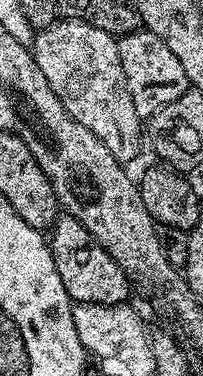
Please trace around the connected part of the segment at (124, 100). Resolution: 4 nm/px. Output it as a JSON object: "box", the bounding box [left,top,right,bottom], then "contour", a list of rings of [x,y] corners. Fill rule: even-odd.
{"box":[30,19,142,161],"contour":[[[65,19],[51,23],[45,31],[35,32],[34,38],[30,44],[32,56],[36,58],[38,69],[42,69],[42,77],[50,81],[50,89],[62,101],[66,113],[78,125],[90,129],[110,153],[121,161],[132,159],[140,151],[140,139],[142,143],[142,121],[134,113],[132,98],[128,88],[124,86],[124,70],[120,64],[120,44],[110,33],[102,29],[94,29],[94,25],[86,25],[82,21]]]}

